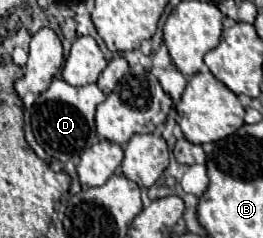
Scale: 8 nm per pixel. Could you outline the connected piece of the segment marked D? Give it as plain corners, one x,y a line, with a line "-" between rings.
53,79
49,89
39,95
35,105
33,135
37,143
59,161
75,159
99,141
95,131
95,109
101,101
105,101
105,95
97,85
73,87
61,79

